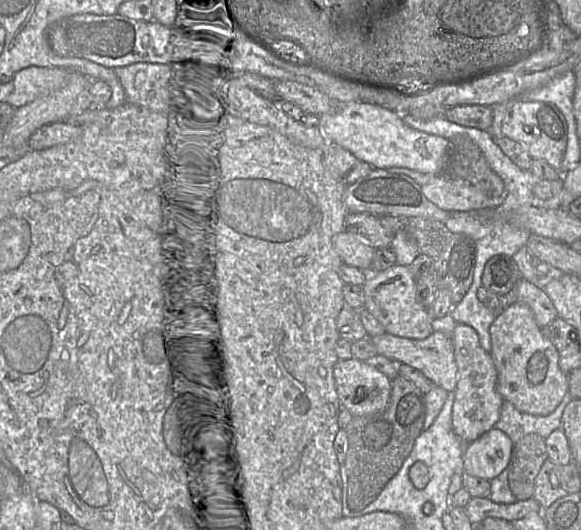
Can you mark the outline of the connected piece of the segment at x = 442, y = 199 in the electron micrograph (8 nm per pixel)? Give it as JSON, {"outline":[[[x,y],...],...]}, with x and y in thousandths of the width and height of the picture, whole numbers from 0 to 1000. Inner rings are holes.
{"outline":[[[783,257],[775,266],[773,304],[756,328],[728,328],[719,345],[731,372],[773,400],[847,398],[869,379],[873,362],[866,340],[845,319],[826,279],[804,257]]]}

